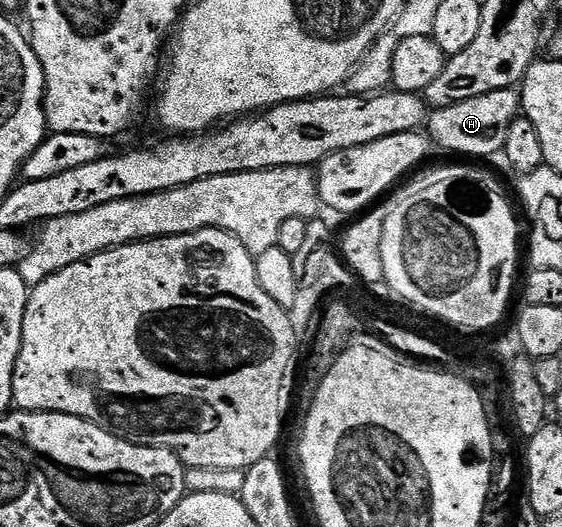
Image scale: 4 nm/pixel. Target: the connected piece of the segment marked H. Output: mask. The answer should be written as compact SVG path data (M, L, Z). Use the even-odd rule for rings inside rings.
M516 88L494 90L490 94L478 94L478 98L466 98L445 108L437 108L427 117L426 132L431 143L460 156L492 156L503 153L506 130L510 122L521 115L520 93Z

